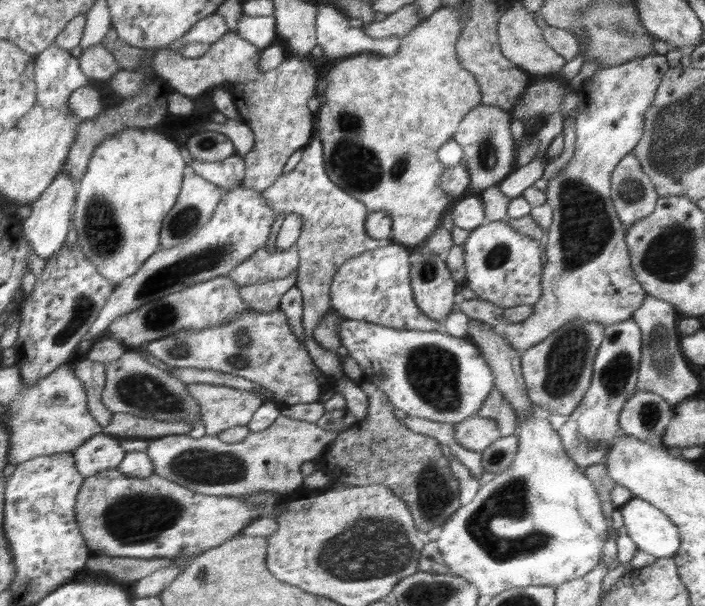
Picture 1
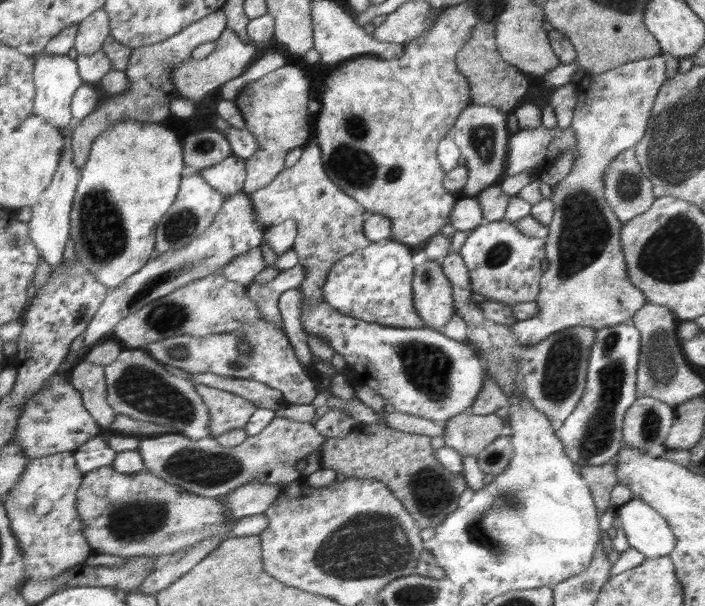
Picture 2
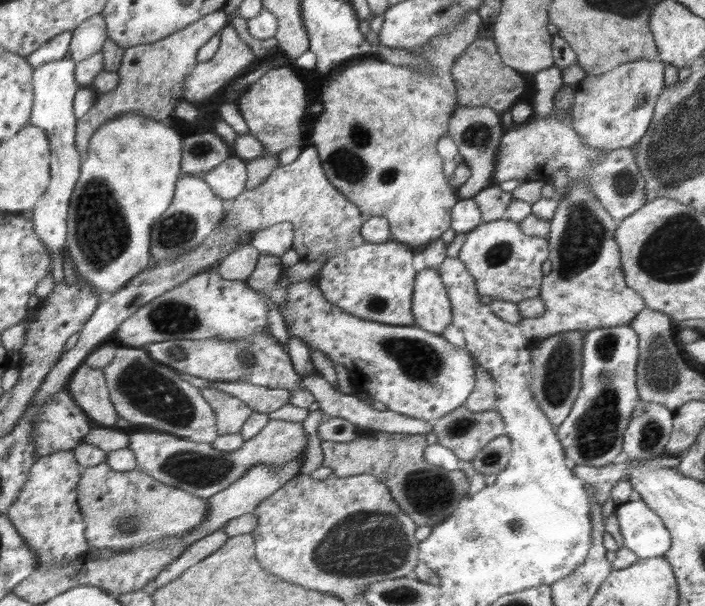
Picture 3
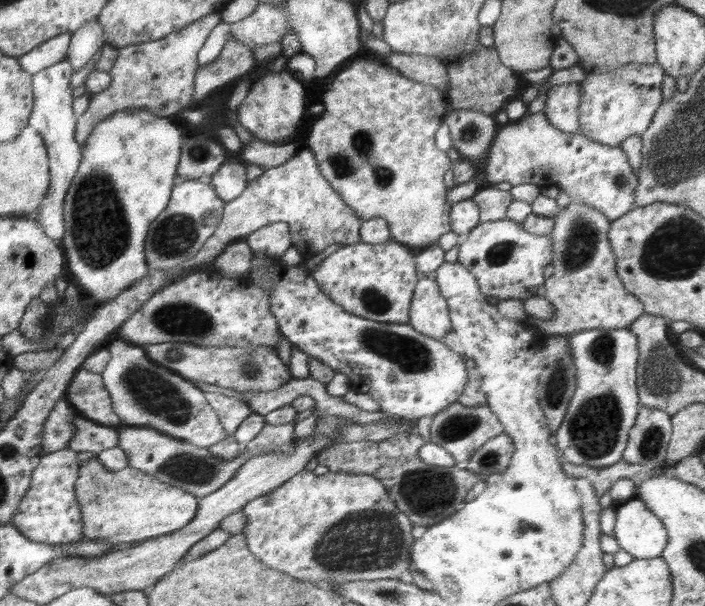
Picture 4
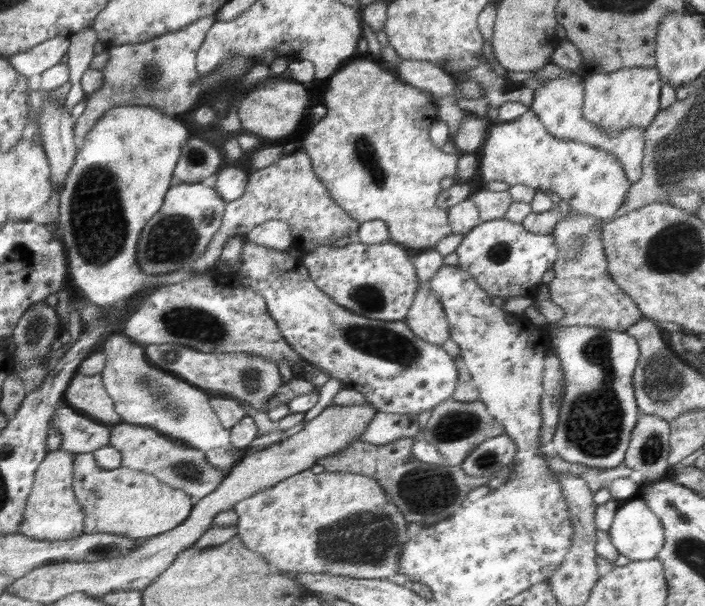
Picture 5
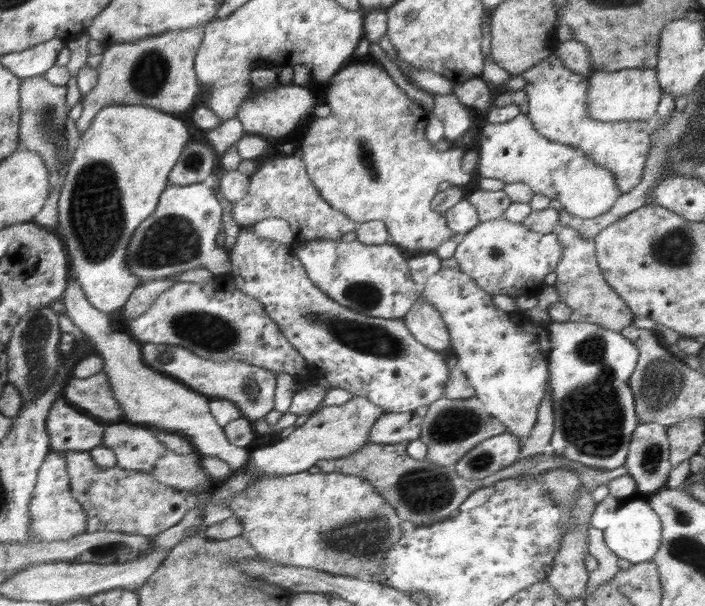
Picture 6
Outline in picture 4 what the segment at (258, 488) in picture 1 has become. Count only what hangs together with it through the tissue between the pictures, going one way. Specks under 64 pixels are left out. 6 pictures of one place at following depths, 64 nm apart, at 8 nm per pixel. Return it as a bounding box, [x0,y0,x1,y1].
[117,422,298,499]

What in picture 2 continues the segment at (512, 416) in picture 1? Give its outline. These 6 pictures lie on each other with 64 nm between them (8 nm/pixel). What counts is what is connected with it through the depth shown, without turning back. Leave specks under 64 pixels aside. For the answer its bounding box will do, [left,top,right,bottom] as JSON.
[470,372,509,428]

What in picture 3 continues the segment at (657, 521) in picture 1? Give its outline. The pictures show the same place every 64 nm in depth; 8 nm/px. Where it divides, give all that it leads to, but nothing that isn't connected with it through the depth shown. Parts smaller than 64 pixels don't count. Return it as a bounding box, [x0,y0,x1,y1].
[614,499,672,559]

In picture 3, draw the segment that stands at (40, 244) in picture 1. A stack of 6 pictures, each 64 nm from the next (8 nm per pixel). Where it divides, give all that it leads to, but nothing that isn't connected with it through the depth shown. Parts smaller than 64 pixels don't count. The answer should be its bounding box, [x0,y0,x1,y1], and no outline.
[29,57,83,284]

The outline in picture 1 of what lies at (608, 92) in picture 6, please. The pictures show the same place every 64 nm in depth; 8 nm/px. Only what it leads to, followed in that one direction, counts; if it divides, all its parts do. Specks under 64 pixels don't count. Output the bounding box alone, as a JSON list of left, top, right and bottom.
[504,55,668,352]

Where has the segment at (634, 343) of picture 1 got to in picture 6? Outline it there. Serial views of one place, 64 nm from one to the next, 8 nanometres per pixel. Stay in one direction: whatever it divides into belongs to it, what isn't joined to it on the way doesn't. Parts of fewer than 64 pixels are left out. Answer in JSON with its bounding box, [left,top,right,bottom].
[547,321,639,470]

